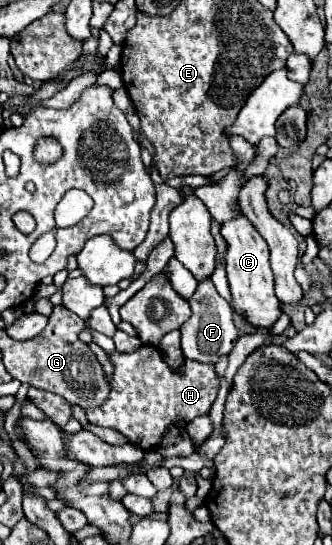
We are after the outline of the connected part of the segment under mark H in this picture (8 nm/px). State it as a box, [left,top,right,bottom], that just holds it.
[83,344,219,450]

